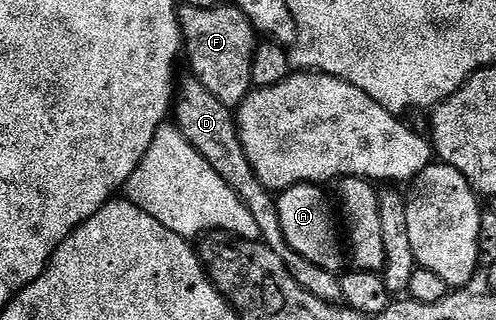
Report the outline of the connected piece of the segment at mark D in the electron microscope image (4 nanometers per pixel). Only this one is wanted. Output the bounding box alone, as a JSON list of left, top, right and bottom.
[173,76,343,304]

